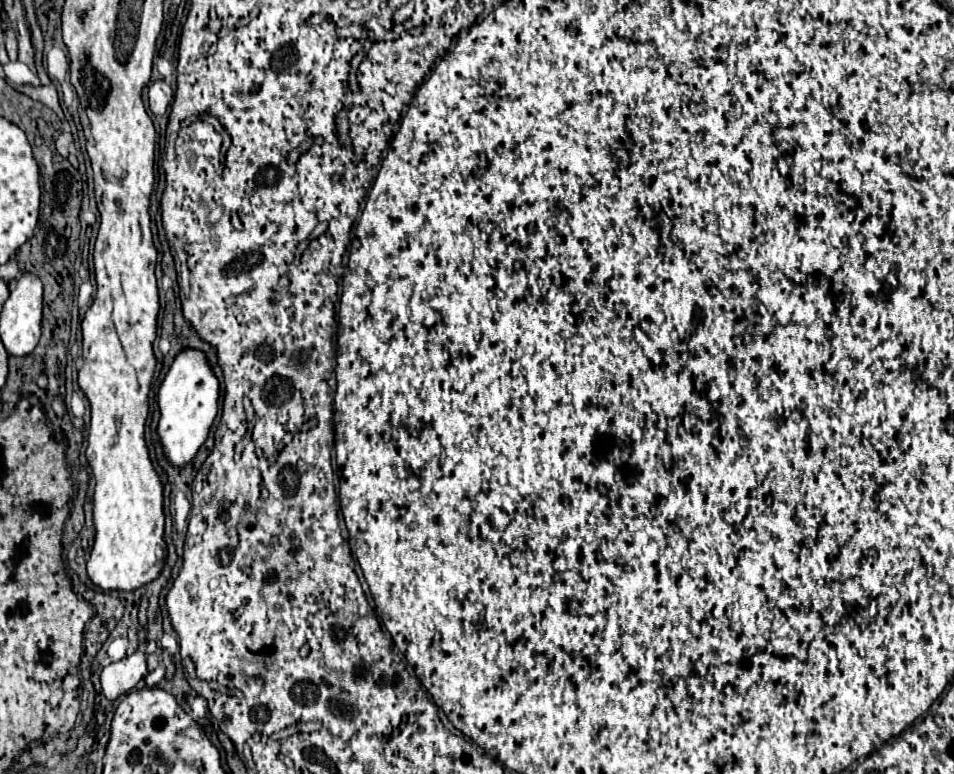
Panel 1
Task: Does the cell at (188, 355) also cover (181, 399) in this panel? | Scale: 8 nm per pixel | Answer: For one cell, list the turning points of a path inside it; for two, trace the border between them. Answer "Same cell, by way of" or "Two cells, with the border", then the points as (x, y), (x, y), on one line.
Same cell, by way of (191, 377)

